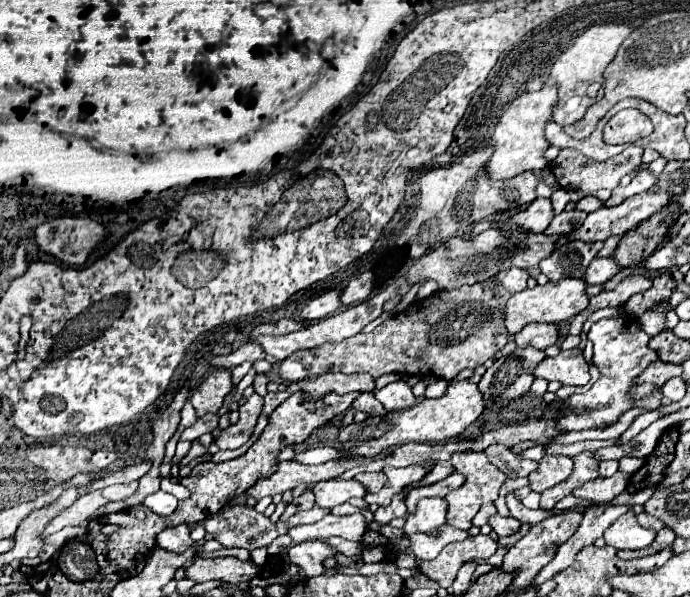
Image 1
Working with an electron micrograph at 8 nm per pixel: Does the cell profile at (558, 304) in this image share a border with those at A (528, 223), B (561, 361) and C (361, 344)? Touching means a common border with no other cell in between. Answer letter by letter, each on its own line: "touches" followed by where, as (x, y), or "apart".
A: apart
B: apart
C: touches (504, 308)

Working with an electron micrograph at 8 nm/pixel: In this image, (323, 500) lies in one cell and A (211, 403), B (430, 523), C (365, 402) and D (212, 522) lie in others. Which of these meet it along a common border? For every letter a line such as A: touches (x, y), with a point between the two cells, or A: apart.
A: apart
B: apart
C: apart
D: touches (322, 507)

